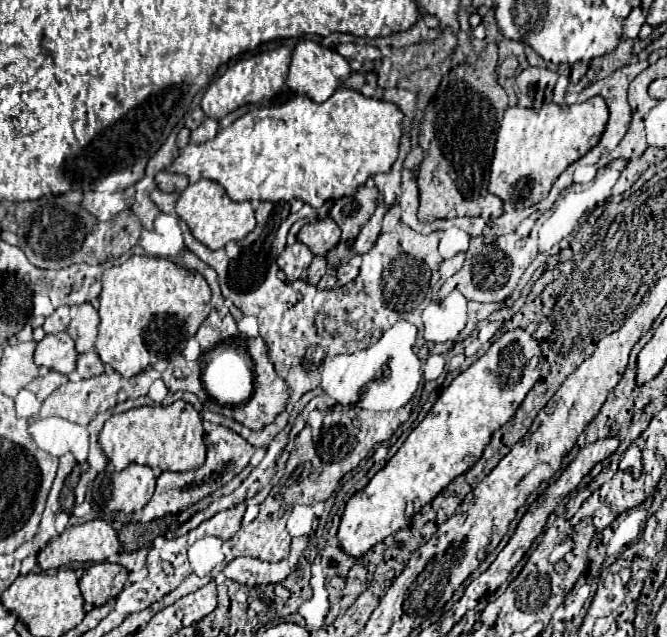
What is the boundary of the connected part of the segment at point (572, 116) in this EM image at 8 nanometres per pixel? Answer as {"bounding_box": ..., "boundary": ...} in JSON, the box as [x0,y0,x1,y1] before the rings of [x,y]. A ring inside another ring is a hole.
{"bounding_box":[487,96,607,208],"boundary":[[[599,96],[571,106],[551,102],[539,110],[521,106],[507,108],[497,132],[491,176],[487,184],[489,192],[513,208],[529,208],[541,202],[549,194],[557,176],[599,142],[607,118],[607,104]]]}

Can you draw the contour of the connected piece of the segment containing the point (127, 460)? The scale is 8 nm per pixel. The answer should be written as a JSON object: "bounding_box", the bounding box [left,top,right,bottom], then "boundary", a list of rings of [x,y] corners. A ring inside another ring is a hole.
{"bounding_box":[99,400,205,472],"boundary":[[[177,400],[169,406],[131,408],[129,412],[111,416],[99,434],[99,446],[117,472],[133,462],[159,470],[187,472],[201,466],[205,458],[199,412],[183,400]]]}

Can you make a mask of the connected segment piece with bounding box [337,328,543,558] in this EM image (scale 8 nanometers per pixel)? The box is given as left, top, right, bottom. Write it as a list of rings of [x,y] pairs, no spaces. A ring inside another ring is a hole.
[[[515,328],[515,330],[509,330],[503,336],[499,336],[475,364],[471,364],[465,372],[461,372],[449,384],[449,388],[443,390],[443,394],[433,404],[429,414],[407,436],[407,440],[397,450],[397,454],[387,462],[387,466],[381,468],[363,490],[359,490],[357,494],[351,496],[351,500],[347,502],[345,512],[341,516],[341,526],[339,526],[339,534],[337,534],[341,548],[351,556],[361,558],[371,546],[383,542],[387,536],[391,536],[399,528],[407,526],[411,516],[415,512],[419,512],[427,502],[431,502],[453,478],[467,472],[481,458],[493,432],[511,420],[511,416],[517,412],[517,408],[521,406],[527,392],[539,380],[541,358],[543,358],[543,354],[541,354],[539,342],[533,338],[533,334],[529,334],[523,328]]]

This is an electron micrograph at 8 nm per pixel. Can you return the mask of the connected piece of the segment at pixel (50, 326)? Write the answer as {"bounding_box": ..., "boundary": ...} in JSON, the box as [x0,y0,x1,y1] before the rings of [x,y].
{"bounding_box":[43,306,69,334],"boundary":[[[59,306],[43,324],[43,330],[45,334],[57,334],[57,332],[63,332],[67,330],[69,326],[69,306]]]}

